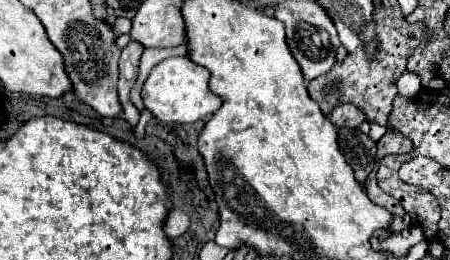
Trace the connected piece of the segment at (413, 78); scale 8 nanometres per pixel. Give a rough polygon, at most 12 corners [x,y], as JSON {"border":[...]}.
{"border":[[404,71],[398,93],[414,99],[422,89],[416,73]]}

